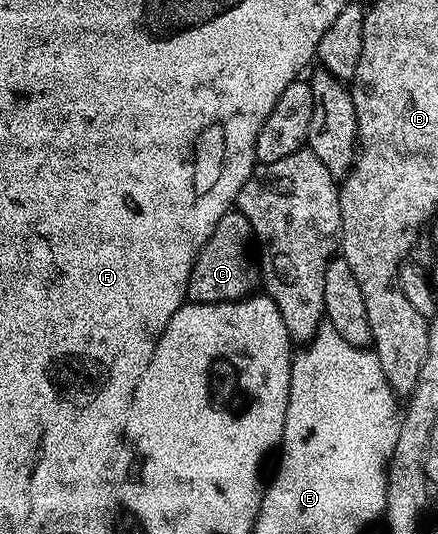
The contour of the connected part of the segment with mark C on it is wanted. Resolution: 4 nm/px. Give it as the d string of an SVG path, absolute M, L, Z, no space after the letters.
M232 209L220 217L216 229L212 229L212 237L208 237L204 249L200 249L188 277L186 298L192 303L233 303L235 299L247 298L259 283L260 271L252 254L248 217Z

